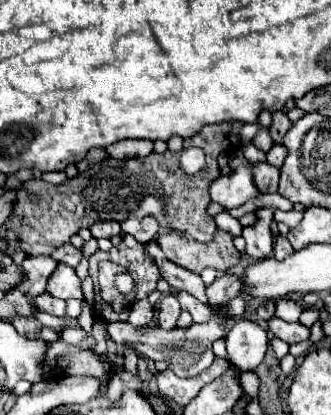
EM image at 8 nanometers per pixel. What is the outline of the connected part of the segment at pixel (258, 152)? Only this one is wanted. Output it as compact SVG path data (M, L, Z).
M246 143L246 145L242 147L242 153L244 153L244 157L246 157L248 161L252 161L252 163L260 163L260 161L266 161L266 153L264 153L262 149L254 147L252 143Z

